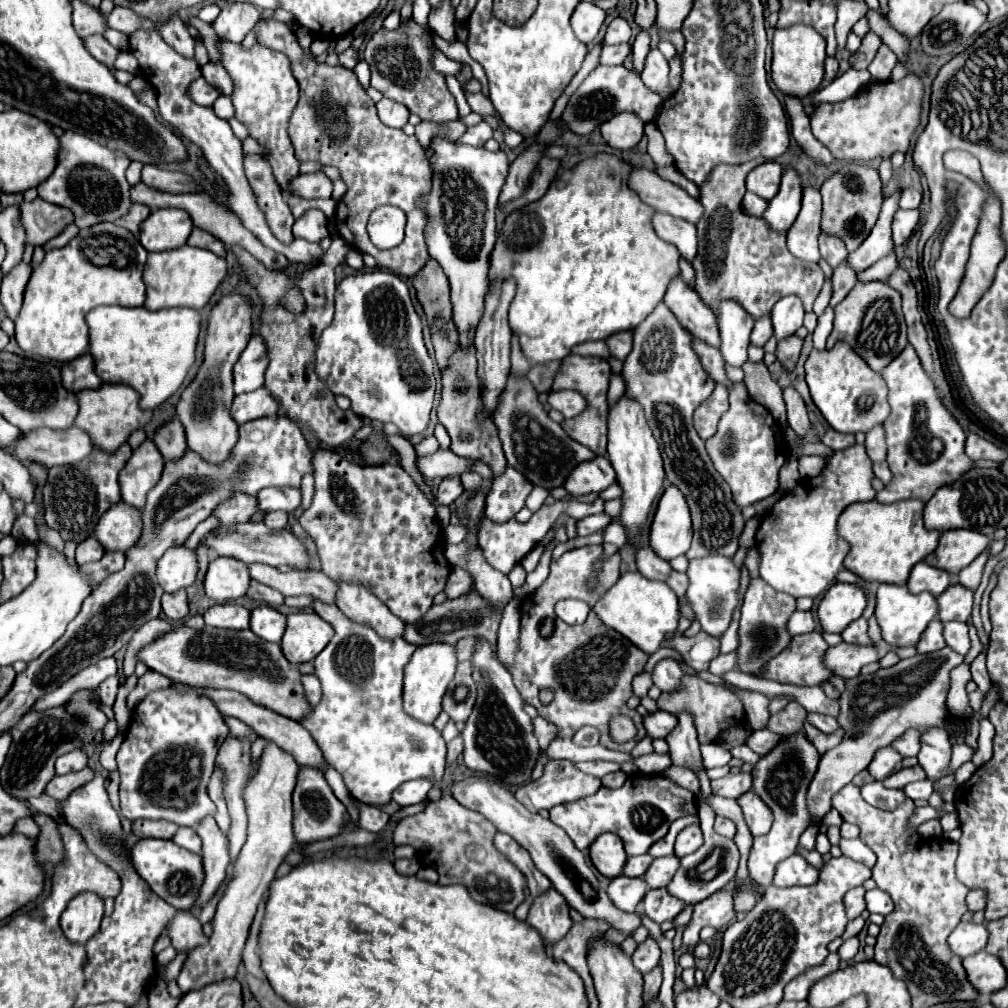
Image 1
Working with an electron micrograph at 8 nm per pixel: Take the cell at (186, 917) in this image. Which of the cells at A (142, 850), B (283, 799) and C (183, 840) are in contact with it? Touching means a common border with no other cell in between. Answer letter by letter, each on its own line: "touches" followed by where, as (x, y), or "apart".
A: touches (182, 909)
B: touches (198, 945)
C: apart

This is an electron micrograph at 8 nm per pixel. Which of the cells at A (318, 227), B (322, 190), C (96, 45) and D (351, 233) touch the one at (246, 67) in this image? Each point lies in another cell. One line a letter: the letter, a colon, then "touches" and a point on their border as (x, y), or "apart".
A: touches (316, 209)
B: touches (302, 197)
C: apart
D: touches (298, 94)

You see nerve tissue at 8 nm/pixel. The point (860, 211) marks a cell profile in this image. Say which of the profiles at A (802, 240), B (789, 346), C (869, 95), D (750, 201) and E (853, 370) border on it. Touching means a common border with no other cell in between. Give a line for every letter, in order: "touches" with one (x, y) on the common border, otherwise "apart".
A: touches (821, 209)
B: apart
C: touches (858, 161)
D: apart
E: apart

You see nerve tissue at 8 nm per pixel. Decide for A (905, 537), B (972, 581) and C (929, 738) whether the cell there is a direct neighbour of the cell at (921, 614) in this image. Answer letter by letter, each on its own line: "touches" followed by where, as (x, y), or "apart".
A: touches (893, 583)
B: apart
C: apart

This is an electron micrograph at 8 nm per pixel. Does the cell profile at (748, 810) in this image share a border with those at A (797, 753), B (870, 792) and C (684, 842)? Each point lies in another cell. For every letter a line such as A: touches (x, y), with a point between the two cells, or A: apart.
A: touches (768, 808)
B: apart
C: apart

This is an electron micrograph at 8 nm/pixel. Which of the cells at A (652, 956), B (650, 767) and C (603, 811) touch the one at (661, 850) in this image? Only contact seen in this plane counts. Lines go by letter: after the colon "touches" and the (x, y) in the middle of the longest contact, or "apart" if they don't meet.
A: apart
B: apart
C: touches (668, 829)

